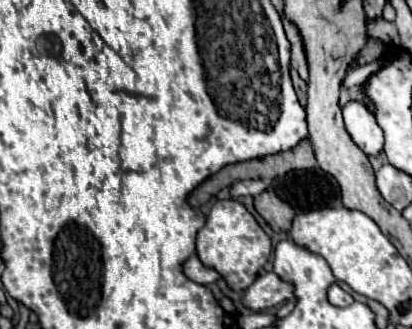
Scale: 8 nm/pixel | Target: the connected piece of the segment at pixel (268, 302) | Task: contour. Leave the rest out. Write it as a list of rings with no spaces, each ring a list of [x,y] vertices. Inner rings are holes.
[[[266,272],[260,274],[248,290],[244,290],[242,304],[254,312],[262,312],[280,306],[292,296],[292,286],[288,282],[280,280],[274,272]]]

